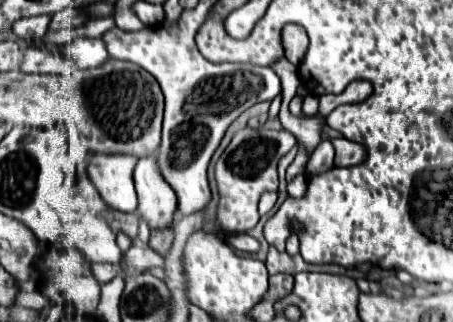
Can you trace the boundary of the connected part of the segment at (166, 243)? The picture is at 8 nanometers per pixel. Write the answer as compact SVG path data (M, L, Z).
M165 228L165 230L153 230L153 232L151 232L149 246L151 246L157 254L165 256L167 250L171 248L171 244L173 244L173 230L171 230L171 228Z

